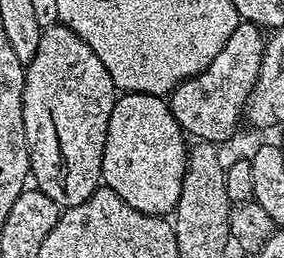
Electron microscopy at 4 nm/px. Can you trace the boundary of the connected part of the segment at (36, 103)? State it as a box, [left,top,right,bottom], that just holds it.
[22,25,118,209]

